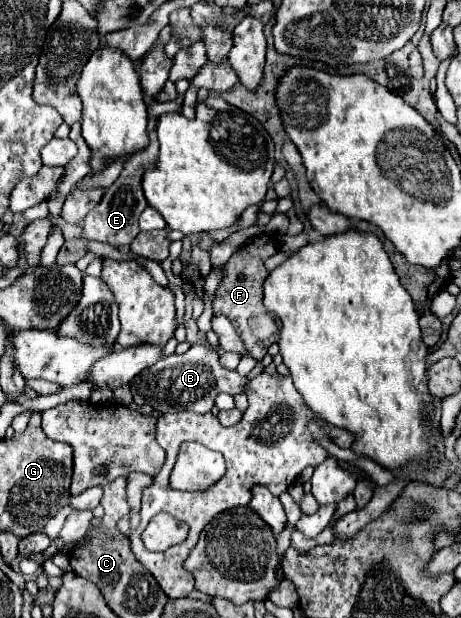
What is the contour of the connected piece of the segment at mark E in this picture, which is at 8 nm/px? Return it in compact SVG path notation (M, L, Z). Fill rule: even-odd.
M156 129L150 133L150 145L142 151L132 155L126 163L124 169L120 173L120 177L106 189L102 201L88 213L88 217L84 219L82 225L82 235L80 239L74 241L66 241L56 257L56 265L68 265L68 263L76 263L78 259L82 259L86 253L90 253L86 241L100 241L100 243L108 243L112 247L122 247L122 245L130 245L134 241L134 237L138 235L138 217L140 213L148 207L146 197L142 193L142 175L150 169L156 167L158 163L158 139L156 139Z

